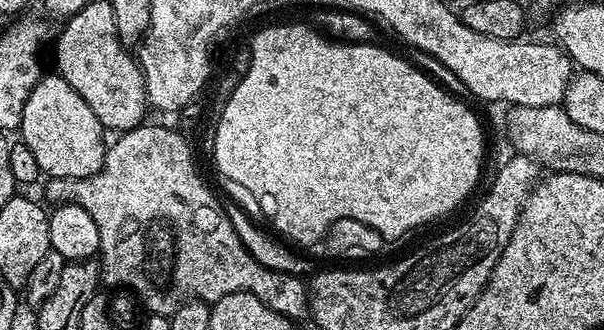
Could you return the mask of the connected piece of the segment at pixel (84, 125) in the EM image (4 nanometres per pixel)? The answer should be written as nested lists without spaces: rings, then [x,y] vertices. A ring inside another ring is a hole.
[[[45,74],[34,85],[26,105],[22,109],[19,138],[34,153],[41,172],[53,179],[90,177],[104,167],[106,129],[94,117],[94,112],[60,74]]]

